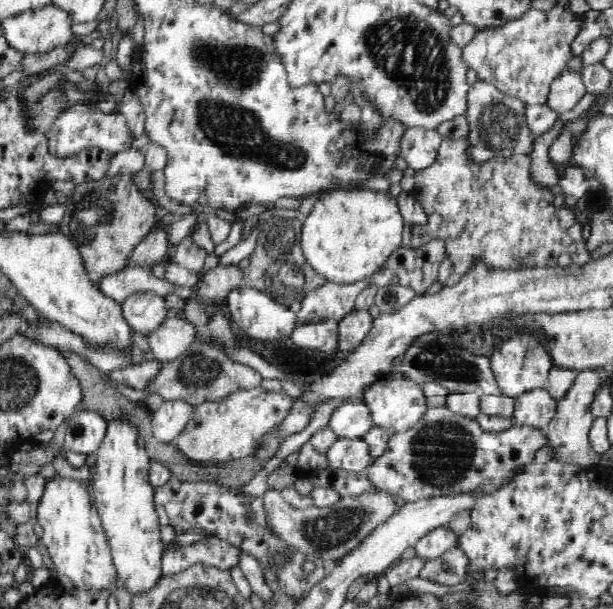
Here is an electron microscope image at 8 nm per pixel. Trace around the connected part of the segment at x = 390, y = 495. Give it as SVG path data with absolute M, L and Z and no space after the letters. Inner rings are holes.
M372 484L372 487L355 496L344 496L336 505L330 507L312 506L308 509L296 509L283 500L280 490L267 487L263 495L268 524L282 540L296 546L311 556L339 561L358 547L376 527L380 527L388 517L404 507L406 498Z

